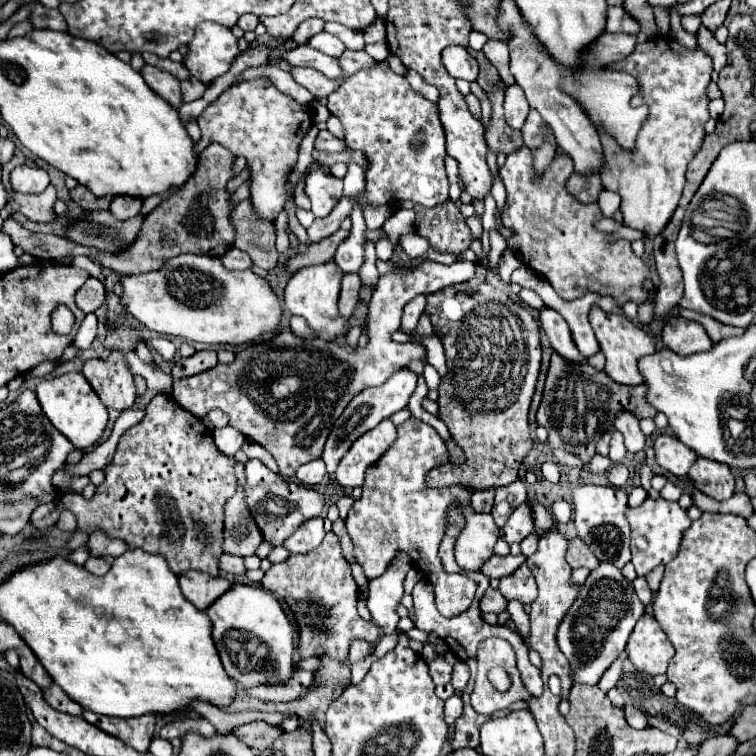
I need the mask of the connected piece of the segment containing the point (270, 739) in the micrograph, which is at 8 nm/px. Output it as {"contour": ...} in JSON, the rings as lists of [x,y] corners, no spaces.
{"contour":[[[252,722],[252,724],[244,724],[238,726],[234,730],[234,734],[249,746],[255,746],[260,751],[265,750],[274,743],[274,738],[280,734],[280,730],[276,726],[268,728],[266,722]]]}

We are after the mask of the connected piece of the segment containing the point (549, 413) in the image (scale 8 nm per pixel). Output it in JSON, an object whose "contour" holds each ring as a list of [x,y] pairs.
{"contour":[[[556,352],[552,354],[544,398],[536,416],[538,426],[544,426],[548,430],[550,448],[562,448],[580,460],[590,462],[596,452],[596,442],[606,430],[612,428],[614,414],[620,410],[630,410],[638,418],[654,418],[658,414],[646,402],[646,384],[622,386],[610,380],[606,372],[598,372],[588,364],[570,364]]]}

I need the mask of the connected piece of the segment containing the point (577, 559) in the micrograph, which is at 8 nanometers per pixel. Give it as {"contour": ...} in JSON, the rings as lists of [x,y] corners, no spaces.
{"contour":[[[572,538],[568,542],[568,552],[566,552],[566,562],[572,566],[572,568],[580,568],[580,566],[586,566],[588,570],[594,570],[600,560],[594,556],[594,552],[582,542],[582,538]]]}

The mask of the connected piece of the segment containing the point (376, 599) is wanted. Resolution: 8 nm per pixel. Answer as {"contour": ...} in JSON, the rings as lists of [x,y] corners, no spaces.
{"contour":[[[398,554],[394,556],[394,562],[390,562],[390,566],[380,578],[370,580],[366,606],[368,612],[372,614],[372,622],[384,628],[384,634],[392,634],[398,626],[400,616],[396,614],[396,606],[400,604],[400,598],[404,594],[402,584],[410,568],[412,568],[410,558],[406,558],[406,554]]]}

